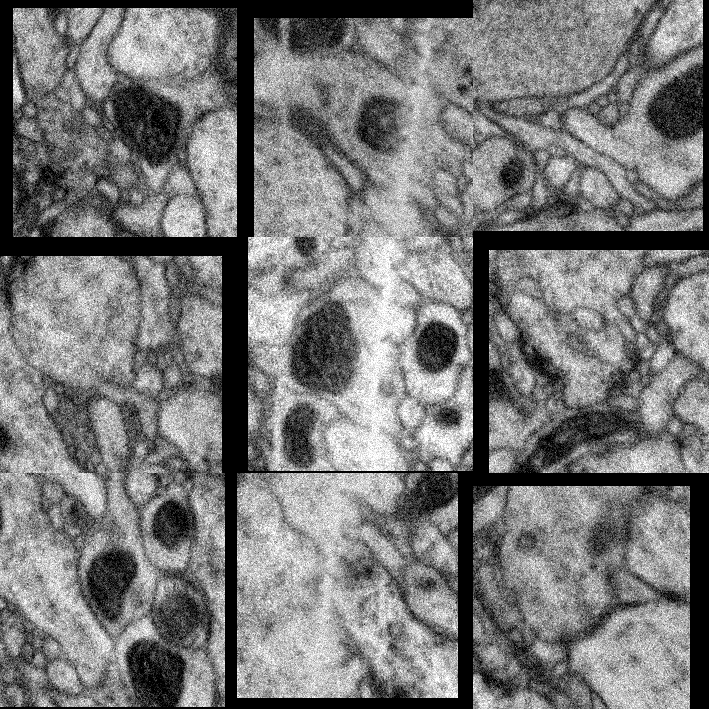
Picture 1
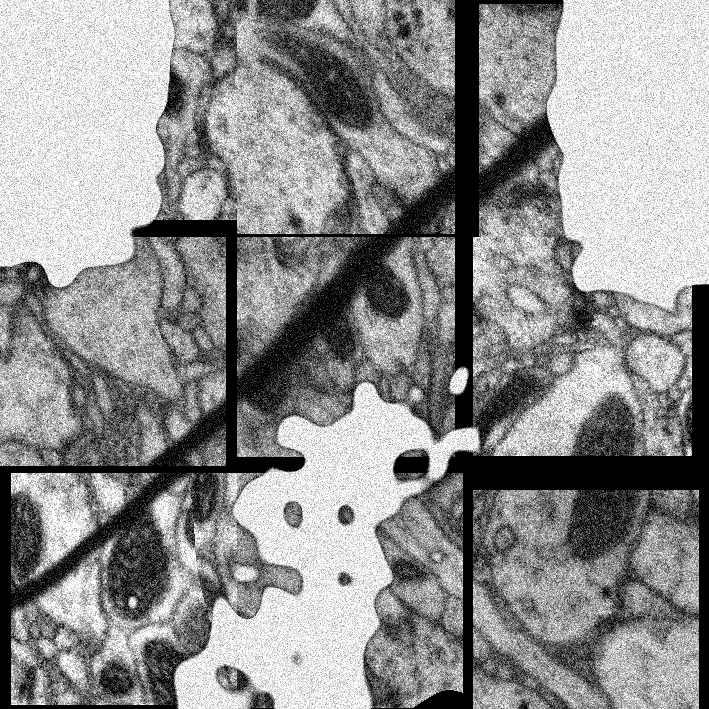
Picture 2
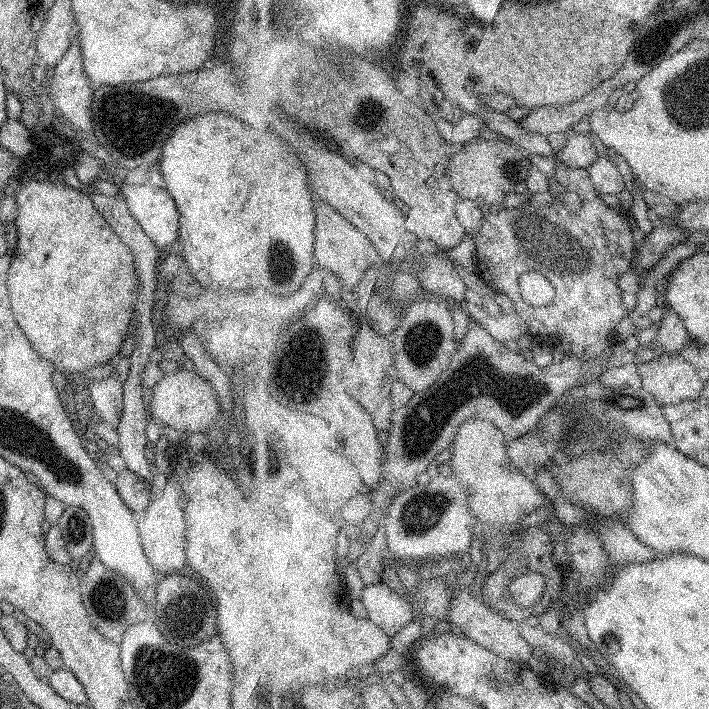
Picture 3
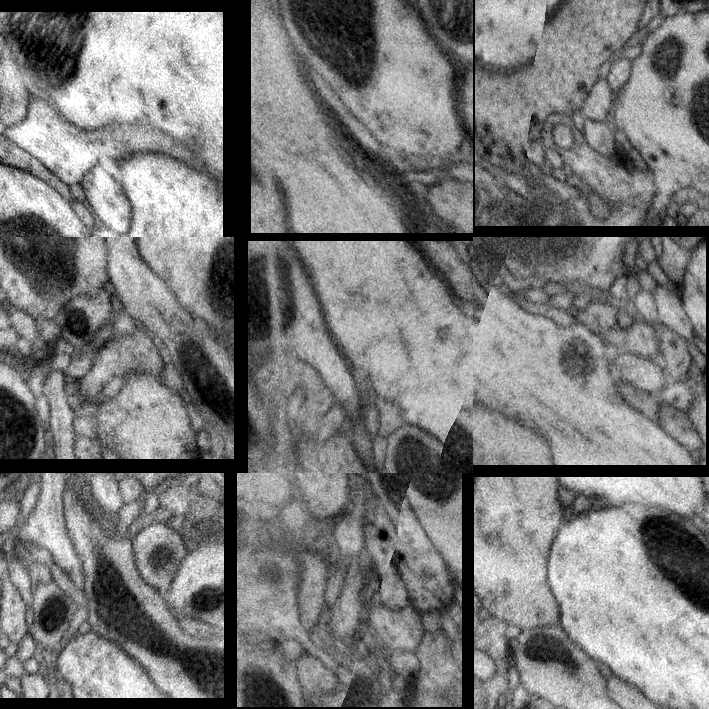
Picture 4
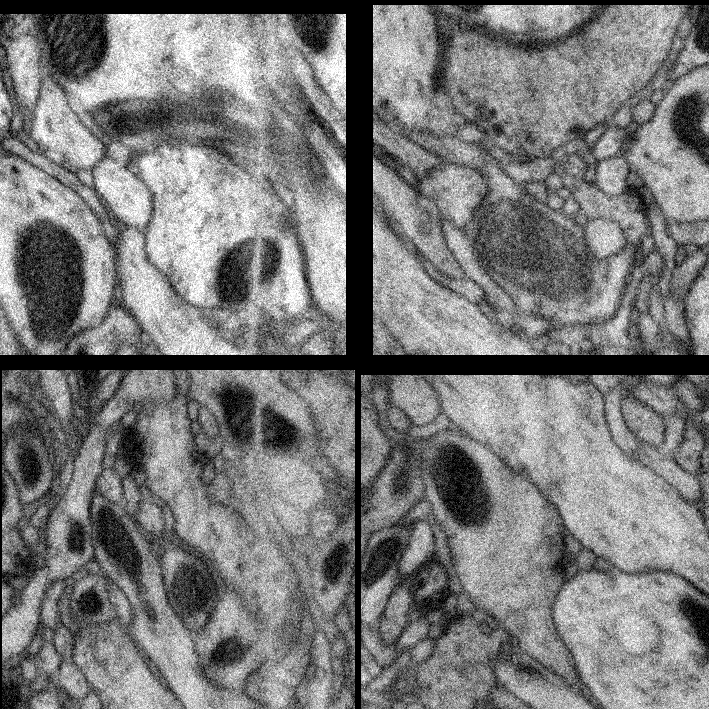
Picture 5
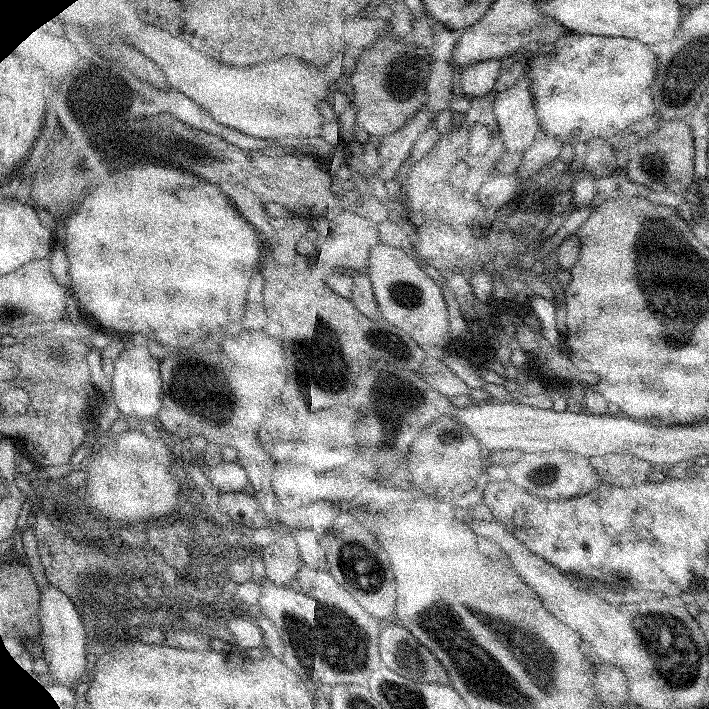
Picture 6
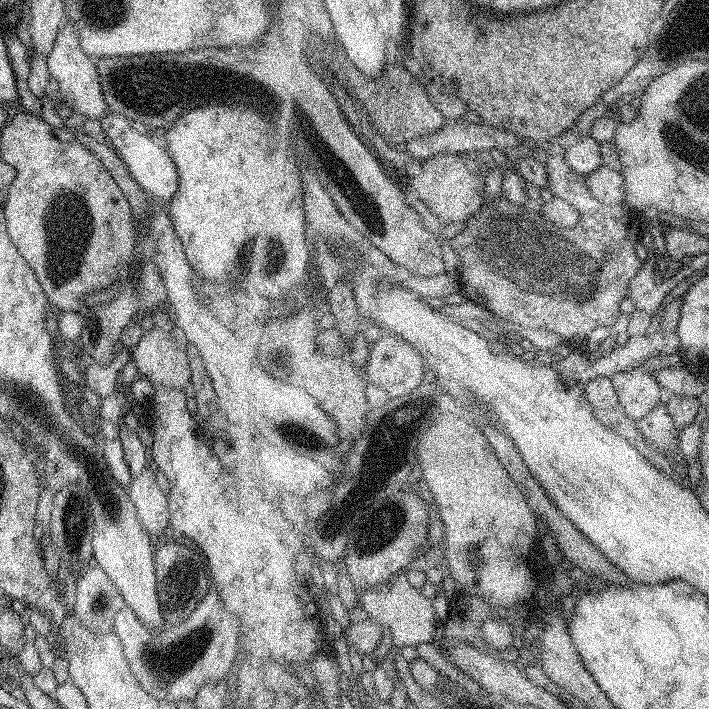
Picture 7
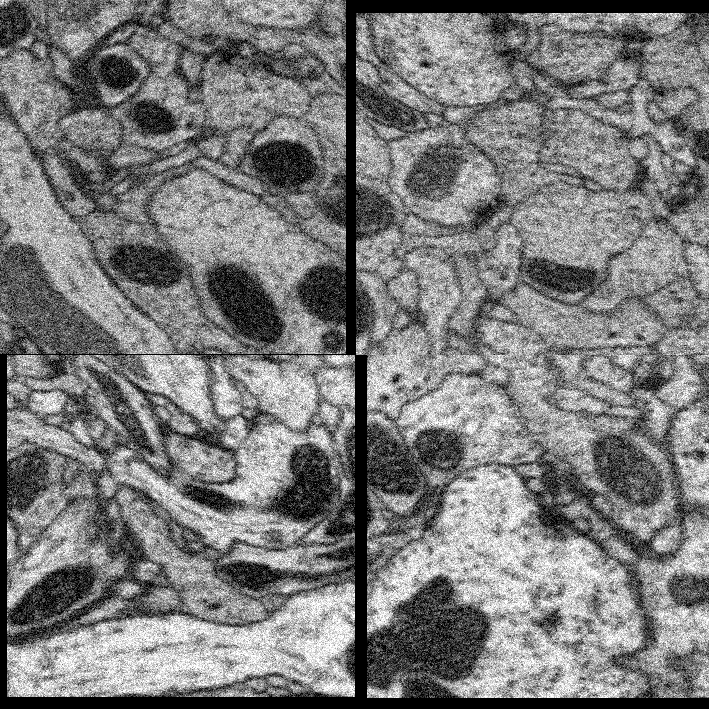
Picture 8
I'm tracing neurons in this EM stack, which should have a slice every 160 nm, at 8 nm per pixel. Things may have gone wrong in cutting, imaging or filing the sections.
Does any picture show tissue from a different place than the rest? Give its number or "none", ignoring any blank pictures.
8

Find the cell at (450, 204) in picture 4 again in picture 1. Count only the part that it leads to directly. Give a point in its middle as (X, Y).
(500, 169)

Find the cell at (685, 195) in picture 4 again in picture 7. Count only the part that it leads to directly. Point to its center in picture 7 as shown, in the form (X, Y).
(681, 243)

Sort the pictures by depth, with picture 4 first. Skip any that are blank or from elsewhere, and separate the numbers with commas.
4, 5, 7, 3, 1, 2, 6

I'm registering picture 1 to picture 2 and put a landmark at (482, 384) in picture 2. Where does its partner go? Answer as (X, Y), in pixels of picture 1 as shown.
(533, 428)

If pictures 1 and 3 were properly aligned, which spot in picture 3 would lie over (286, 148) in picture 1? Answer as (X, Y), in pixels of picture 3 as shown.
(264, 140)

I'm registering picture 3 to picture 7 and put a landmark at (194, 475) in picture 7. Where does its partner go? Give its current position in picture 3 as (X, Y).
(205, 502)

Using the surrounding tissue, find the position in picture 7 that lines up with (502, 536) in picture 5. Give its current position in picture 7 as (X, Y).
(484, 516)

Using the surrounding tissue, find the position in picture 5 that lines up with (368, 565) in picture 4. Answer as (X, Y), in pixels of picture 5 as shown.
(389, 557)

